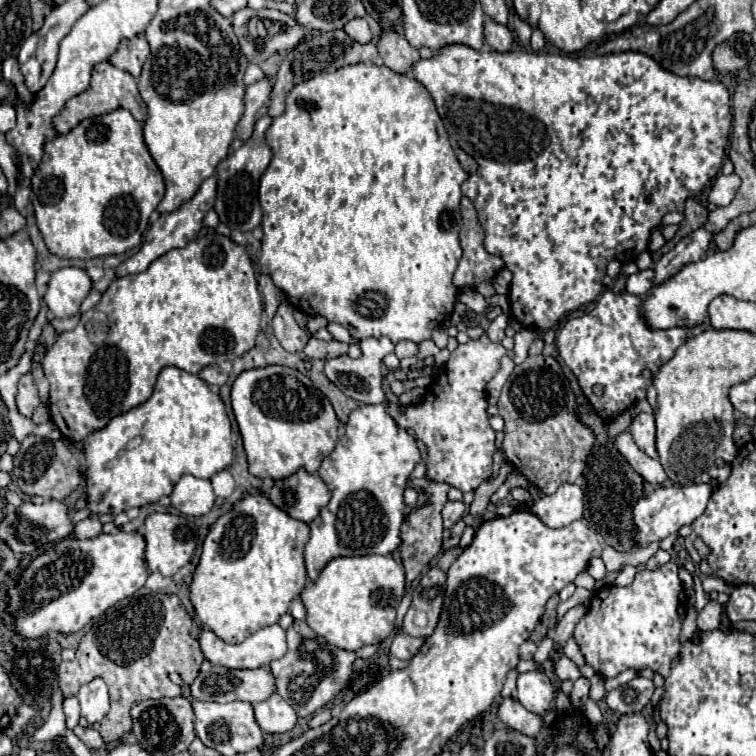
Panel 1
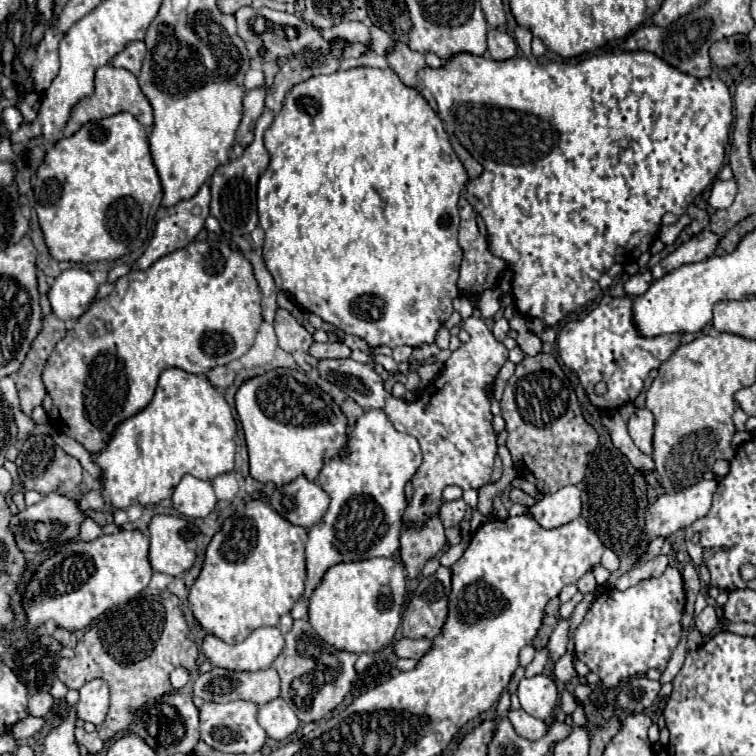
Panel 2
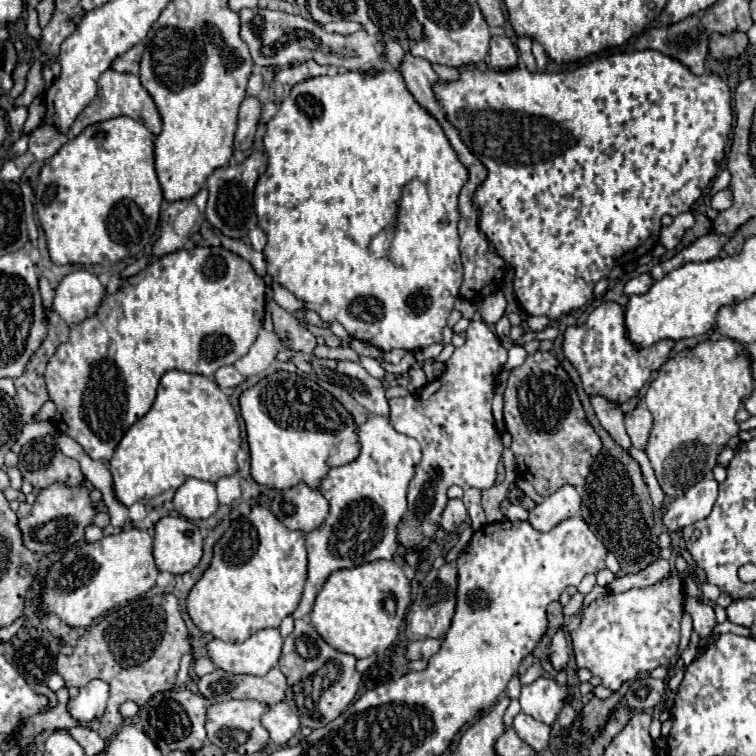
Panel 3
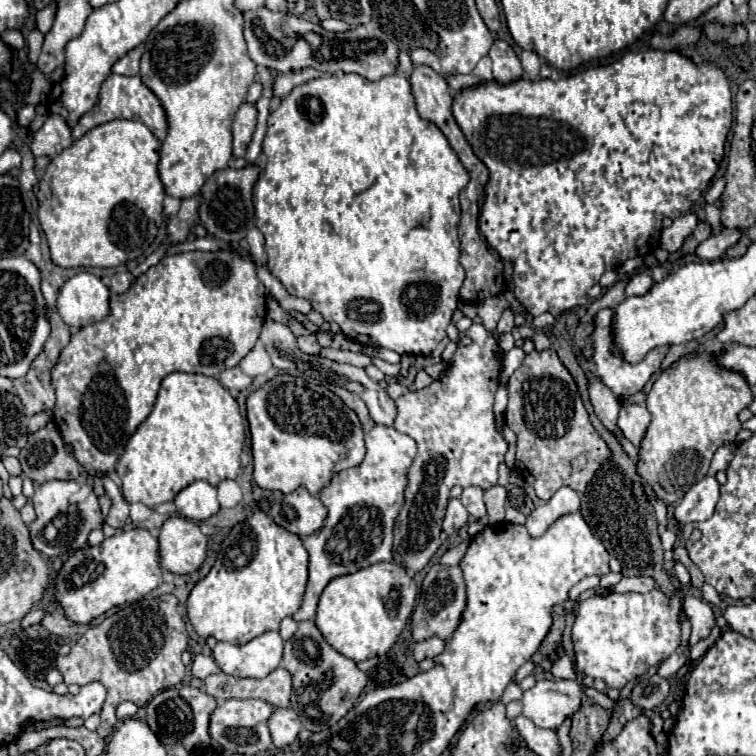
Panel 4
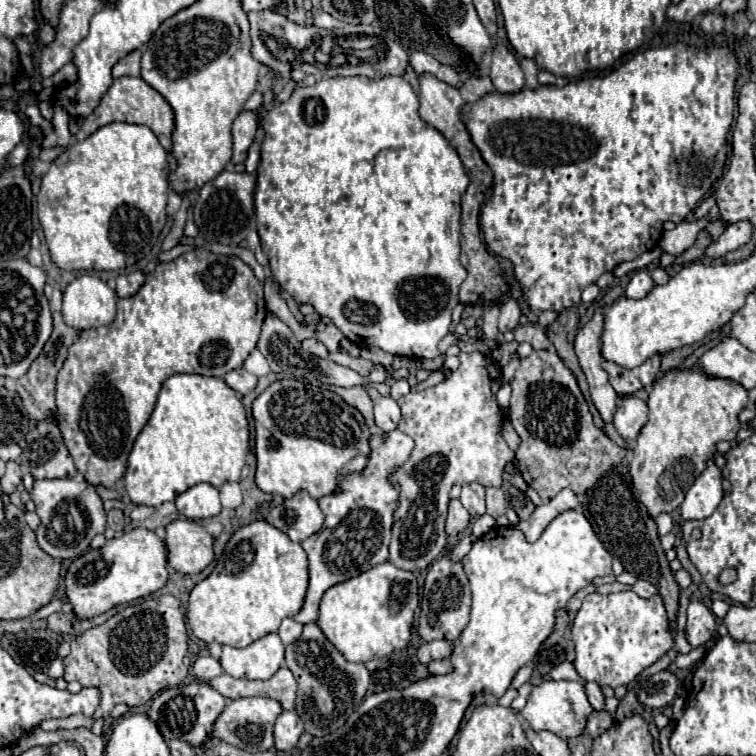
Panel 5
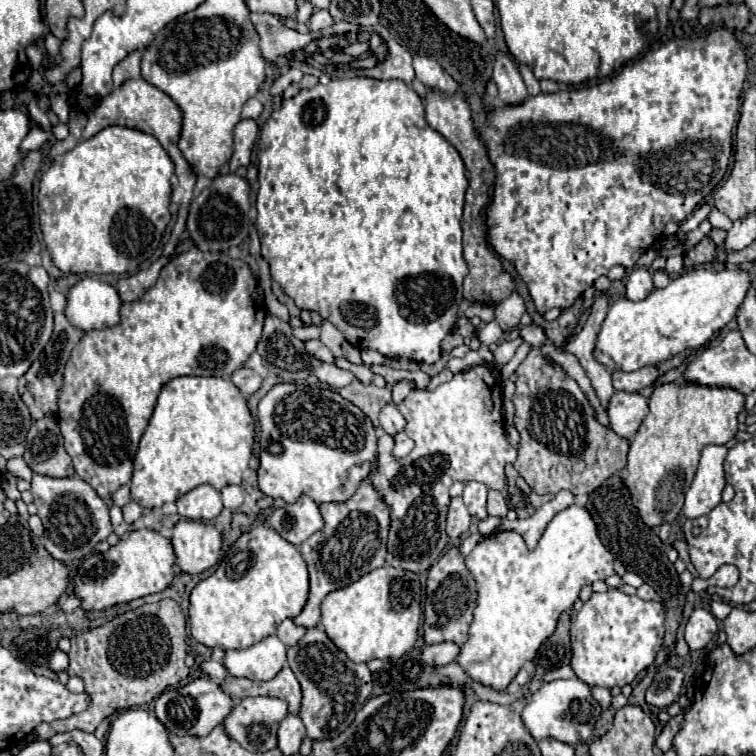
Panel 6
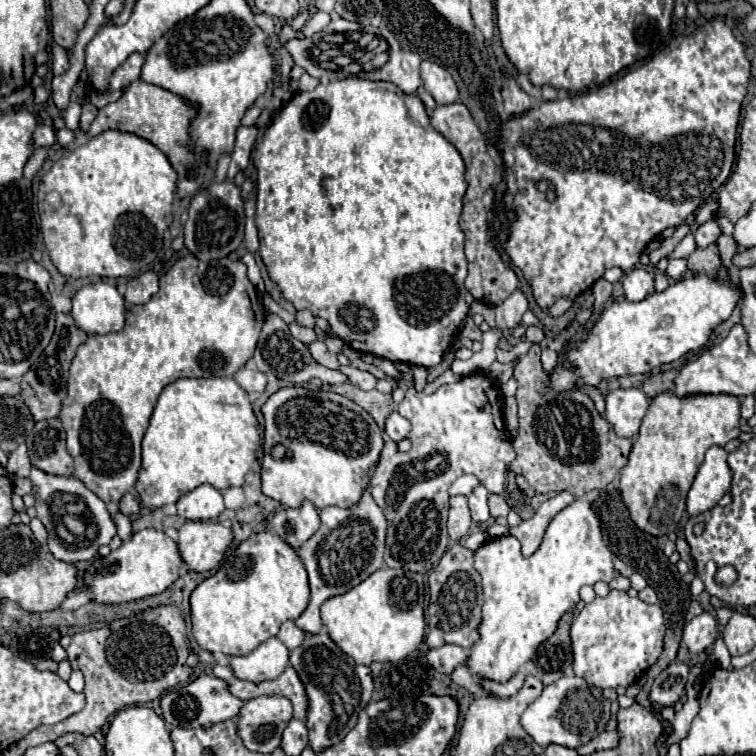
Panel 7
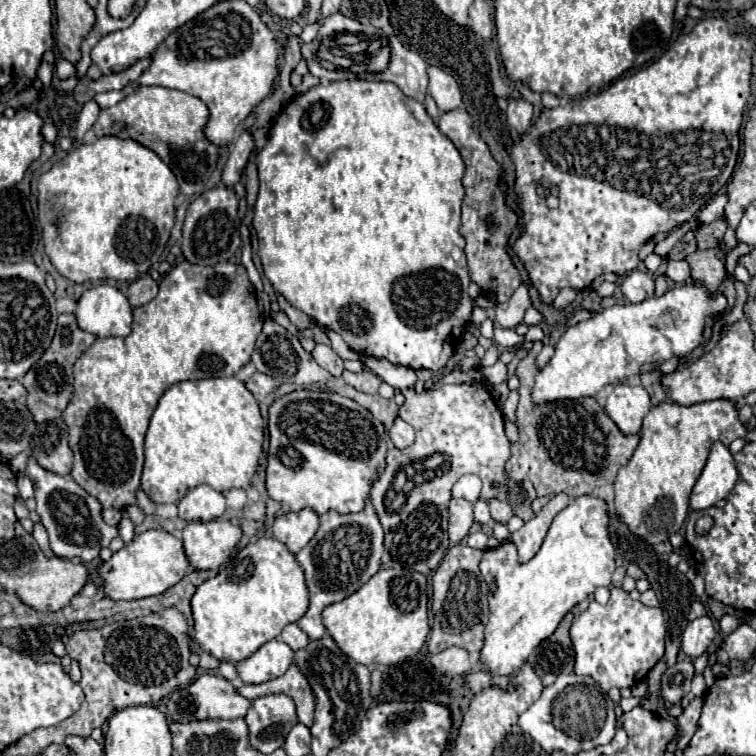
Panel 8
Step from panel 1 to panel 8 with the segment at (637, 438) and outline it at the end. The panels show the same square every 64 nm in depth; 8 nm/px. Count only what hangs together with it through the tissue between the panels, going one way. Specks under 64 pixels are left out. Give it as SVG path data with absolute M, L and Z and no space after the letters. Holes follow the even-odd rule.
M618 384L608 396L604 410L622 434L638 434L650 406L650 396L642 386Z

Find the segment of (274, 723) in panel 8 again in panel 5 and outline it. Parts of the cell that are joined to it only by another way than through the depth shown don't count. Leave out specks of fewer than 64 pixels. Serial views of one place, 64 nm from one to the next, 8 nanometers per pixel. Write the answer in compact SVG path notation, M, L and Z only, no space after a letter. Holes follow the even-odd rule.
M272 698L230 700L226 704L224 712L220 712L220 716L216 718L212 734L216 738L224 740L226 744L232 744L234 748L240 748L240 750L246 750L246 752L264 752L264 750L270 750L274 746L272 728L274 728L274 720L278 718L280 712L282 712L282 706Z

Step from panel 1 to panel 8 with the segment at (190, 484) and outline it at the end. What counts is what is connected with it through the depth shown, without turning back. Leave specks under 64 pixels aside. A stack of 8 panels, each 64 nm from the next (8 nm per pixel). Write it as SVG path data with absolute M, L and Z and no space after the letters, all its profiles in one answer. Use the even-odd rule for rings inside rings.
M202 484L190 490L178 502L178 510L180 510L180 518L184 518L186 522L192 522L192 520L206 522L206 520L220 518L224 514L226 500L224 500L224 494Z

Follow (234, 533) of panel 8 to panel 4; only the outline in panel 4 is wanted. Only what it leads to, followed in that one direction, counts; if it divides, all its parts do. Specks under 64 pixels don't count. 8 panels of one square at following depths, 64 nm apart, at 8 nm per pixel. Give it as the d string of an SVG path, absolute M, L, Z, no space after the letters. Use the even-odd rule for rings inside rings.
M170 516L160 528L158 556L160 556L160 566L164 570L174 574L190 574L198 570L206 560L206 536L200 532L200 526L196 522L182 516Z

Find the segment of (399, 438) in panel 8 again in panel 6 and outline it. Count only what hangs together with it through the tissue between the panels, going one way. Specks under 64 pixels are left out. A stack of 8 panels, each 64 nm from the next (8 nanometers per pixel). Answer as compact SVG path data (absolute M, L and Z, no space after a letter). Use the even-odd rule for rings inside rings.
M388 402L388 404L380 410L380 424L382 424L382 428L384 428L390 436L394 436L396 432L404 430L406 420L404 420L404 416L400 414L400 410L396 408L396 404L394 404L394 402Z

